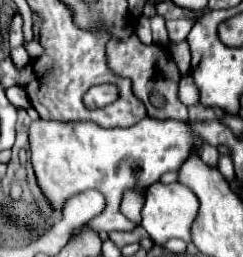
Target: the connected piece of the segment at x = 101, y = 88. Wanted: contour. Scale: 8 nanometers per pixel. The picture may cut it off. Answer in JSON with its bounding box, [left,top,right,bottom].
[90,85,118,107]

